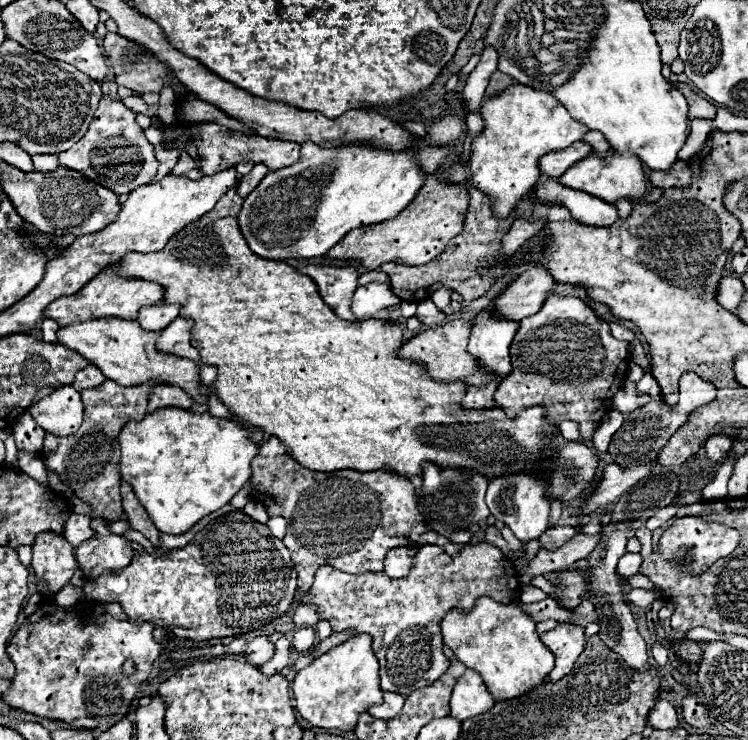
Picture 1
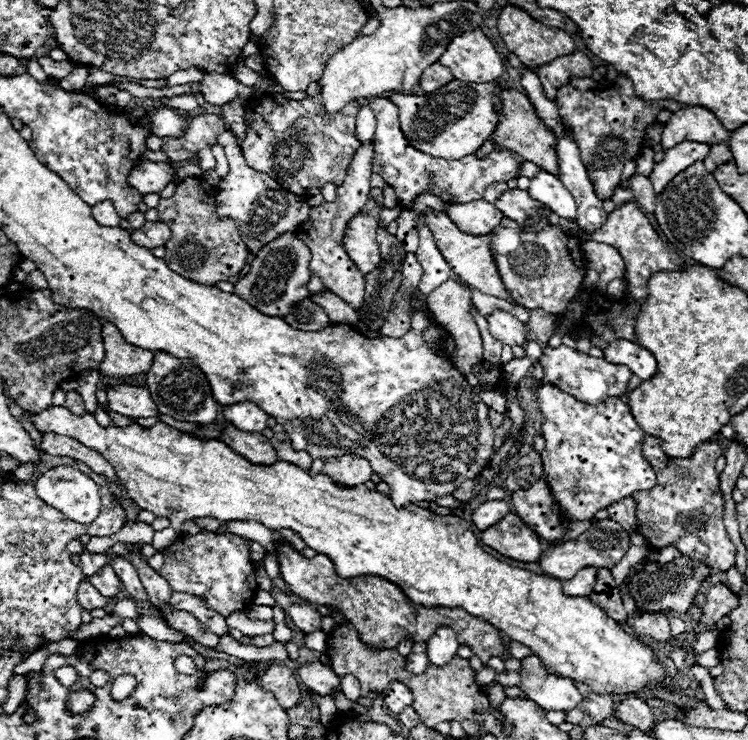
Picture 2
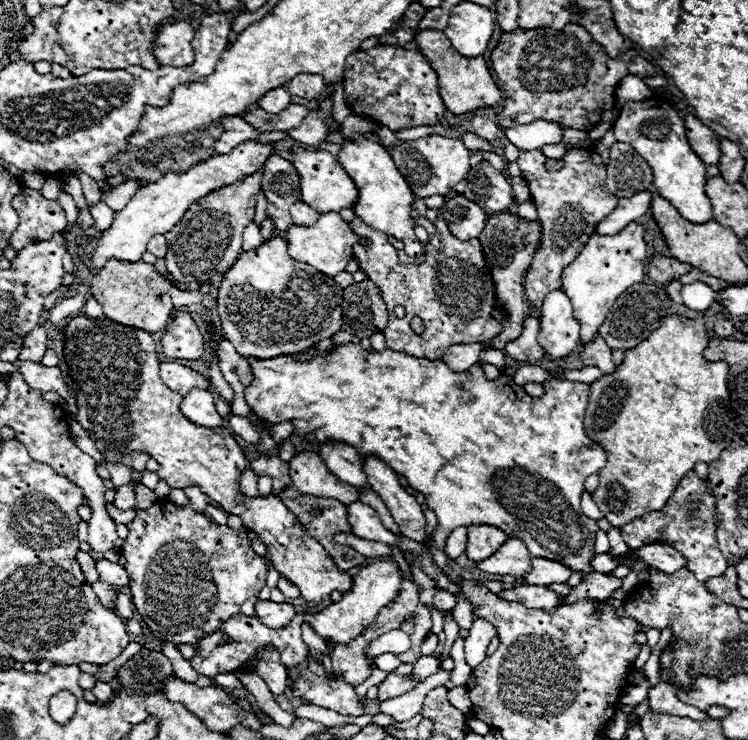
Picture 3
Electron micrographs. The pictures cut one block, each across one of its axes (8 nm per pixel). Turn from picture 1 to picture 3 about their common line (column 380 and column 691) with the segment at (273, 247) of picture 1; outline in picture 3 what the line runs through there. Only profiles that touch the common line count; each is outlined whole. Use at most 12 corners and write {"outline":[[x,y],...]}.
{"outline":[[626,102],[614,122],[690,222],[712,220],[706,164],[674,108]]}

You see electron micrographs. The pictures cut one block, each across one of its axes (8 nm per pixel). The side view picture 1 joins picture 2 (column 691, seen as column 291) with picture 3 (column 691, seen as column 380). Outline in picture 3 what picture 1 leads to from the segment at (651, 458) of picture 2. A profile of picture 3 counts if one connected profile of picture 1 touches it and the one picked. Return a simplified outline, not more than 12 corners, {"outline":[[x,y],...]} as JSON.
{"outline":[[694,472],[662,510],[622,526],[632,550],[664,542],[702,582],[724,574],[716,502]]}

